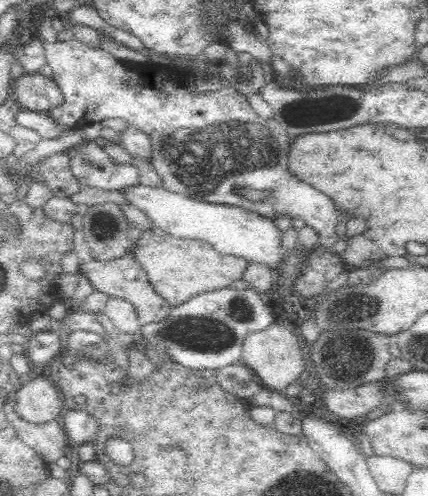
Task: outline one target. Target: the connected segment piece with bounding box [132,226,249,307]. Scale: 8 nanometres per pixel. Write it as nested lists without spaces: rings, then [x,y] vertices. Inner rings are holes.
[[[156,226],[141,233],[140,240],[133,247],[132,253],[146,270],[147,277],[155,291],[174,307],[196,295],[228,287],[234,280],[243,280],[244,273],[249,265],[249,262],[242,257],[218,252],[211,244],[208,244],[208,241],[174,238],[174,236],[170,236]]]

